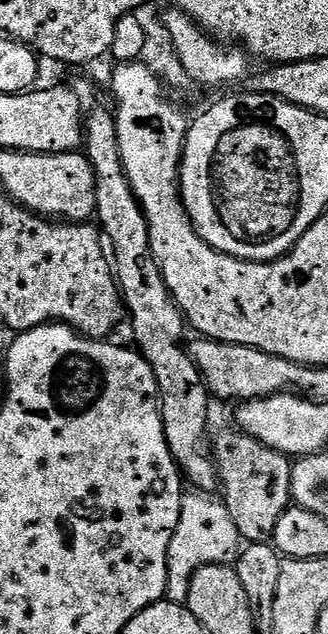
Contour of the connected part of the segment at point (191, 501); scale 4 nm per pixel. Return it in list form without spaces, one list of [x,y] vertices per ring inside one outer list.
[[[188,491],[180,498],[178,527],[170,539],[168,566],[166,567],[166,597],[175,605],[184,605],[188,599],[190,583],[194,575],[207,565],[227,565],[239,554],[242,538],[230,511],[226,511],[223,500],[216,501],[204,491]]]

